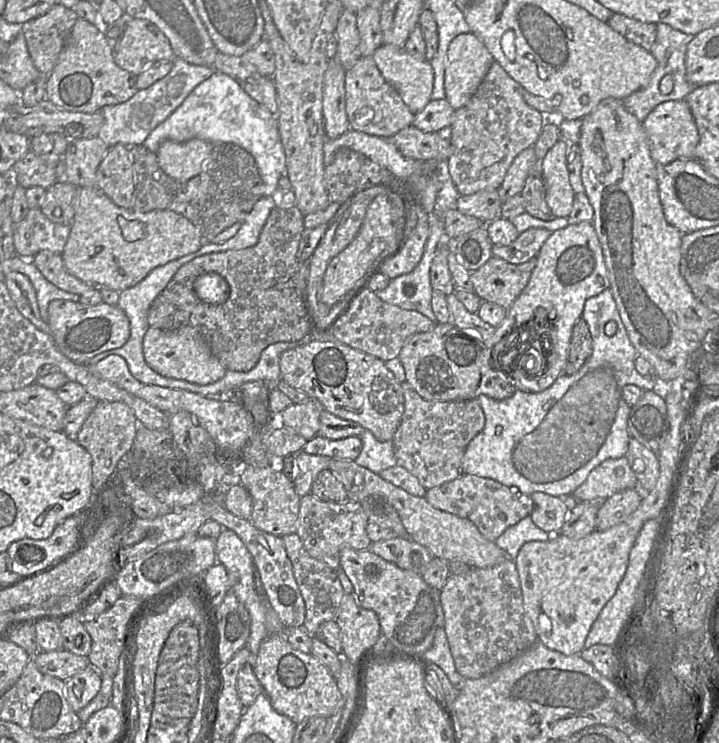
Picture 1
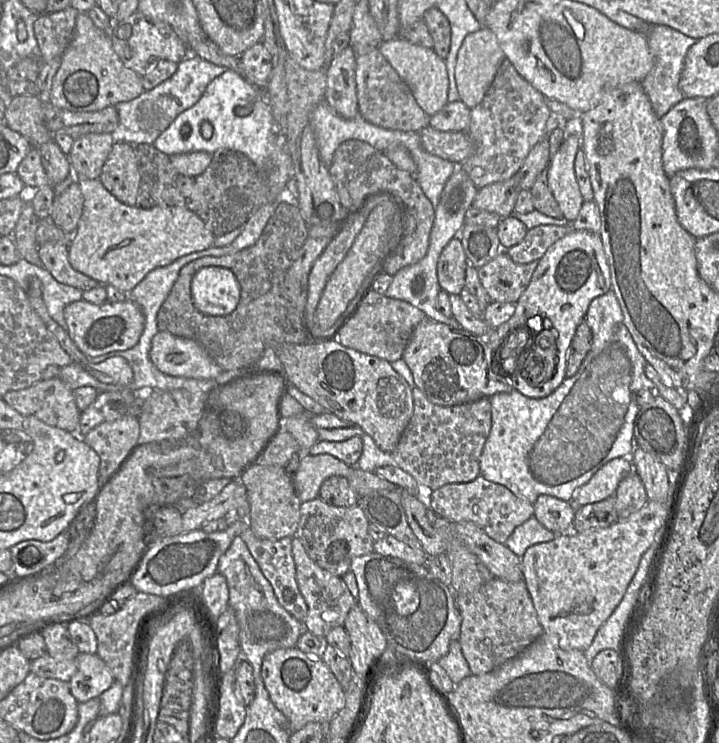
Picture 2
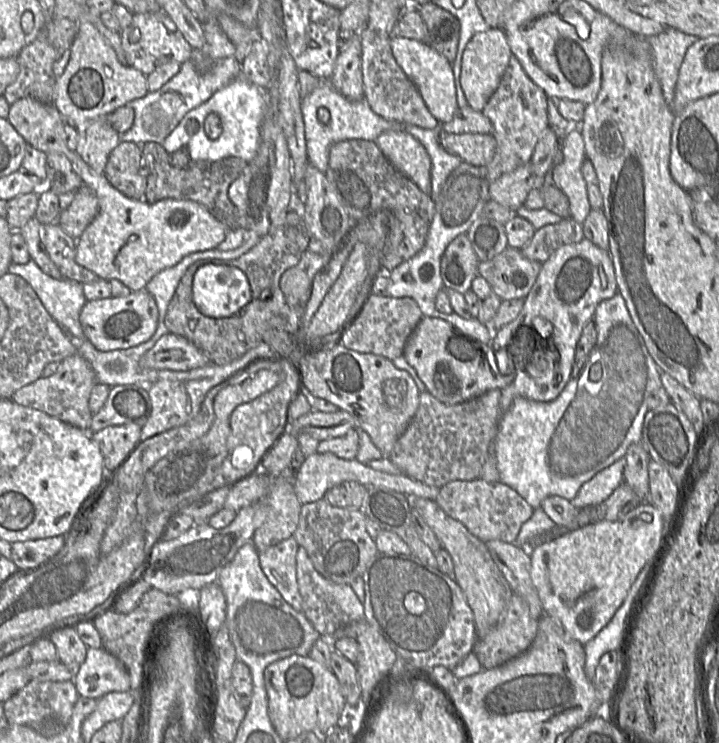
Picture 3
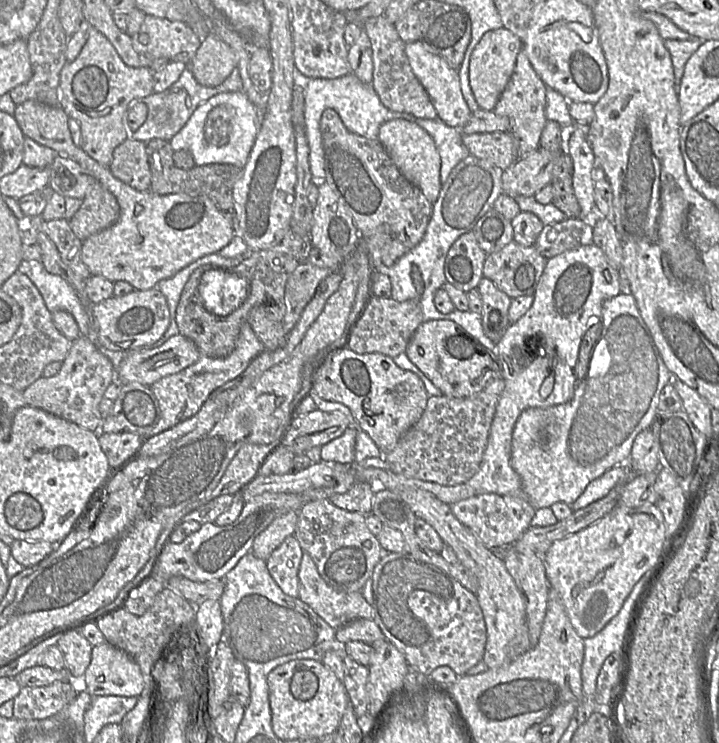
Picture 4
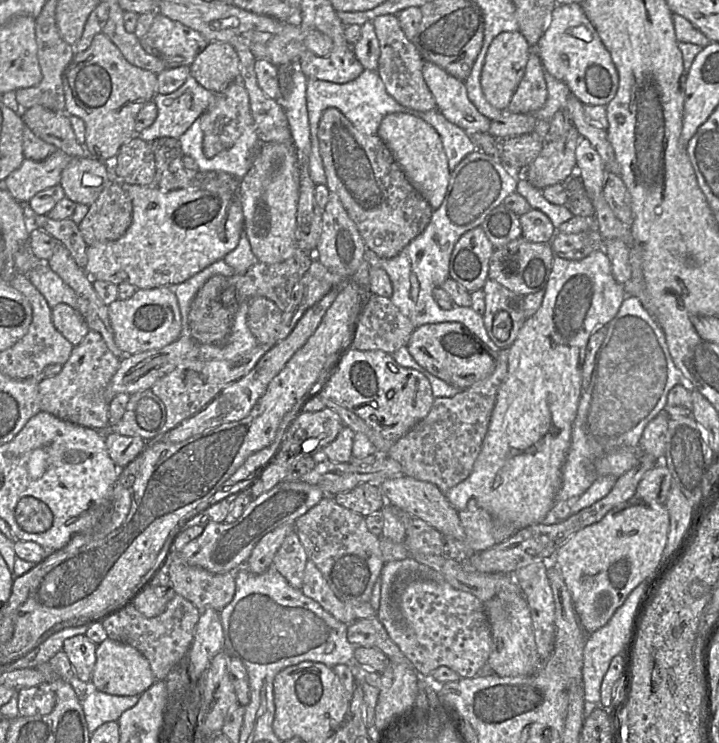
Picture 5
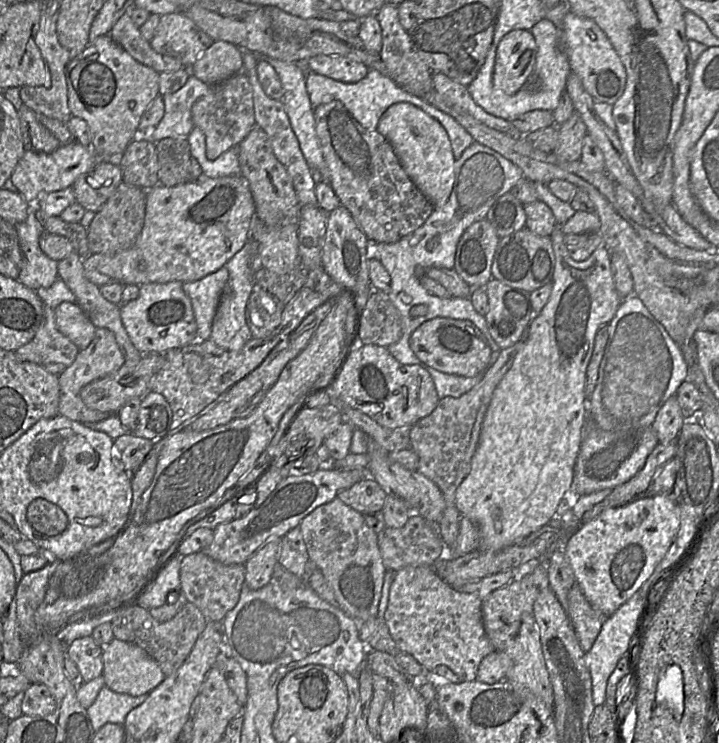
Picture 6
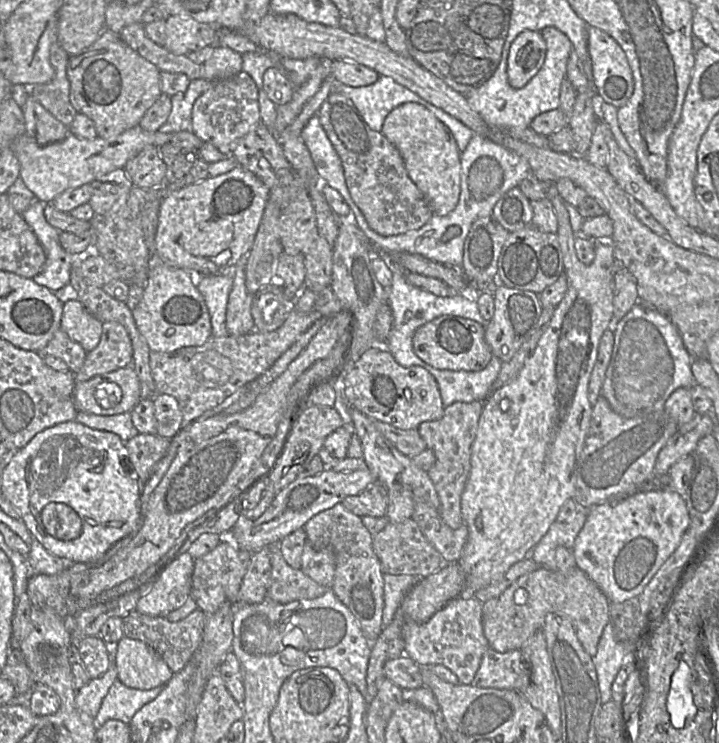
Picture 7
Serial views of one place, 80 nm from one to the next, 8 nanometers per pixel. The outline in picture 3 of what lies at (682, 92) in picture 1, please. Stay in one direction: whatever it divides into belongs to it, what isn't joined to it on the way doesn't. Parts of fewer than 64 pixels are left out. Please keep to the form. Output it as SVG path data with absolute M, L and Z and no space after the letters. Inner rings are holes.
M665 27L658 35L645 39L650 46L653 70L661 85L663 97L673 110L680 67L688 48L700 38Z

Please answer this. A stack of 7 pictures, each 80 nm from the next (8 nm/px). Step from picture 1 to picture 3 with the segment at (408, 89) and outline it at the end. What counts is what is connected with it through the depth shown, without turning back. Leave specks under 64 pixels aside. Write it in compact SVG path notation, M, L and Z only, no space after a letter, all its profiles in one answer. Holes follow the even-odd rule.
M390 38L391 50L396 62L418 88L430 113L439 123L451 121L458 109L451 63L427 43L408 38Z

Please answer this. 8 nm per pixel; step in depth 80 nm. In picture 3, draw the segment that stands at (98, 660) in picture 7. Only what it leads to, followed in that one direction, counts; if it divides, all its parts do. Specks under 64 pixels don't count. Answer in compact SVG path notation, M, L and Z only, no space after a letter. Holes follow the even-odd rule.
M62 627L52 632L49 639L56 646L58 660L75 676L81 664L85 661L88 649L79 637L76 627Z

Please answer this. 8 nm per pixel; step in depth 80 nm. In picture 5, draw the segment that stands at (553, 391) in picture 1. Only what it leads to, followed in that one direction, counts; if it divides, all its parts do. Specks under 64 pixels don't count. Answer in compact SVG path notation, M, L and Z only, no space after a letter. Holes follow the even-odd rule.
M626 295L617 314L606 328L606 337L598 352L591 381L582 391L579 400L570 446L562 466L562 485L555 497L556 501L572 500L571 513L592 505L610 492L618 477L598 477L597 461L611 451L623 447L638 447L645 427L664 410L670 390L679 384L683 377L673 362L662 328L635 295Z

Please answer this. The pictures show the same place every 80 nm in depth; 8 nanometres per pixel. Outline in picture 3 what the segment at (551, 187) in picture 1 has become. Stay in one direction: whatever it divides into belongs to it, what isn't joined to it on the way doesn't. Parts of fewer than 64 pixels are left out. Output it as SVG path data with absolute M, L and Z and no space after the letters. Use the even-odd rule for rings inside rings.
M569 129L561 141L562 161L553 165L553 180L567 196L570 218L581 223L592 207L588 200L587 186L581 167L586 159L585 145L579 129Z

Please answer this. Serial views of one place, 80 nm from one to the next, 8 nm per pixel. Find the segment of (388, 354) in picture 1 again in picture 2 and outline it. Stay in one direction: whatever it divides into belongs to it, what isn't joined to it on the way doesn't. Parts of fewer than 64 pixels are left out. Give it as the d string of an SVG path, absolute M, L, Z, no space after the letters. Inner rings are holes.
M372 290L357 314L341 328L337 342L358 352L394 362L402 358L414 329L426 317L420 309L410 303L386 297Z

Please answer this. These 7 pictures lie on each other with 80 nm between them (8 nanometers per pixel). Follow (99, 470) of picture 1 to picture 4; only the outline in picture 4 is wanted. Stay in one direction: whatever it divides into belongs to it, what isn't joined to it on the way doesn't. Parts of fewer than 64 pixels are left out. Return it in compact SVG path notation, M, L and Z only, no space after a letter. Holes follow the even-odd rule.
M132 432L102 433L98 440L111 469L119 469L135 457L144 441Z

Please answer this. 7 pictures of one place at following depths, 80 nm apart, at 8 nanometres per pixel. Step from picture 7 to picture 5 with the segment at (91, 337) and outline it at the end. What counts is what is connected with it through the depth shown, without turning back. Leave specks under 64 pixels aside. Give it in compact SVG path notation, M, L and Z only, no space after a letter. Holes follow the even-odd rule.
M64 303L52 309L52 323L73 346L78 345L90 331L79 311Z

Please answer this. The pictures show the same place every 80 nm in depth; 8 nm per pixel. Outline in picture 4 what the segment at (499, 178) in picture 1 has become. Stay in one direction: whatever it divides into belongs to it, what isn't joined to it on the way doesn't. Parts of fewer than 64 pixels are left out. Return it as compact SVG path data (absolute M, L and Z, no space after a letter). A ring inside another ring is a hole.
M521 51L517 55L513 74L502 92L493 112L511 120L512 133L519 141L519 155L523 157L540 146L542 131L547 123L545 117L546 85L533 69L527 55Z

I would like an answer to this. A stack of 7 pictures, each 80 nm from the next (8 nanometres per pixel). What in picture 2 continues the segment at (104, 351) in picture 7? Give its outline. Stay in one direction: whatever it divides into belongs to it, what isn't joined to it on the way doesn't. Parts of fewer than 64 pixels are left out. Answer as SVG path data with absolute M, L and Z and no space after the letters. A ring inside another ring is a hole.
M58 377L40 380L27 388L7 392L2 400L21 415L33 416L49 426L70 432L75 438L82 439L79 430L81 411L76 405L73 390L67 387Z

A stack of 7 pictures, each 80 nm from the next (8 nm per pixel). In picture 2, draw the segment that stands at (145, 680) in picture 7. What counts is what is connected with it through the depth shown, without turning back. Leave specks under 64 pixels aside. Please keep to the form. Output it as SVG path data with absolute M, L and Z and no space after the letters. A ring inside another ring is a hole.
M79 653L75 660L77 671L68 683L78 703L99 697L114 683L111 670L97 654Z

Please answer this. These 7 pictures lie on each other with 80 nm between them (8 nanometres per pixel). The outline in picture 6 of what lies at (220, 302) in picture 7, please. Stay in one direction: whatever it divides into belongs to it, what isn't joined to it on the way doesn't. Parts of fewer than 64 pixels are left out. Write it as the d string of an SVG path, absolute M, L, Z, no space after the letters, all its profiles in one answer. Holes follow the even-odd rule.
M222 267L199 280L182 284L183 291L191 301L200 342L210 338L212 322L228 283L229 272Z

